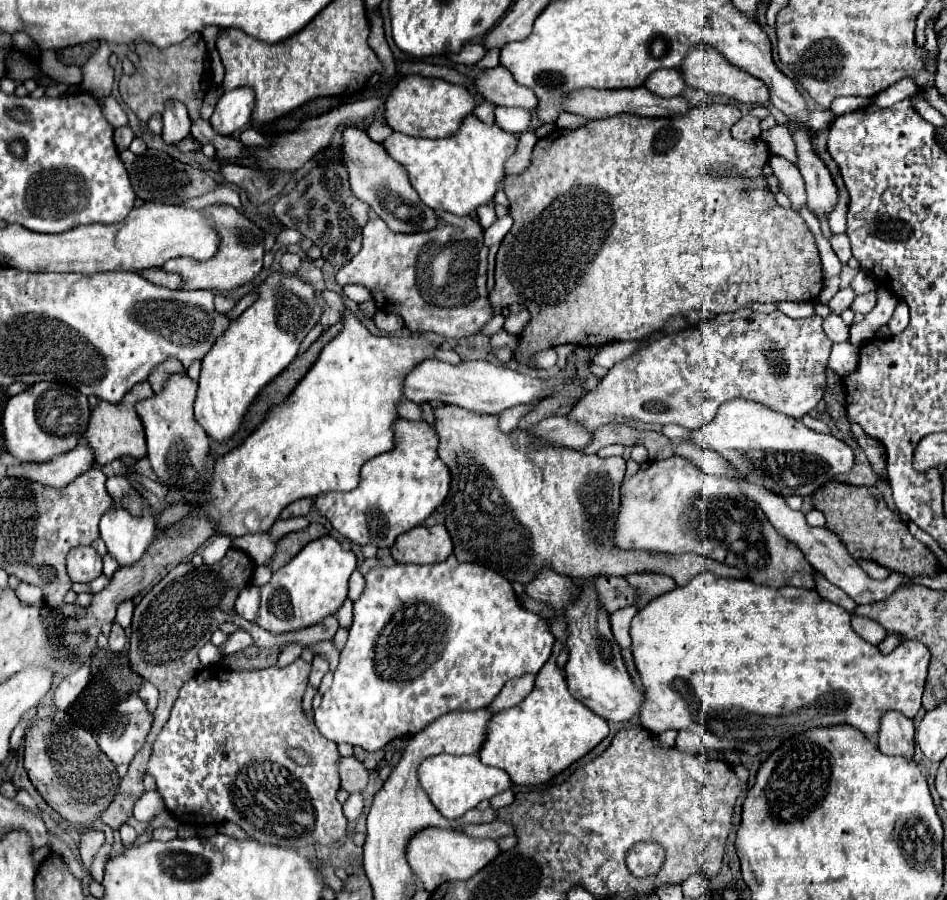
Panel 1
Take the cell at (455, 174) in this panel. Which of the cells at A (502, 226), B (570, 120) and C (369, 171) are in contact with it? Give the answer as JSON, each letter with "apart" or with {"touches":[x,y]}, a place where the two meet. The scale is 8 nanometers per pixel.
{"A":"apart","B":"apart","C":{"touches":[408,178]}}

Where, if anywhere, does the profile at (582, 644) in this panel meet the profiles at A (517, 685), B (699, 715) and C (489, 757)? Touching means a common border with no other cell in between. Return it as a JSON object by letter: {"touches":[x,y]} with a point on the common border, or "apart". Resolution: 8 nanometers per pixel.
{"A":"apart","B":{"touches":[643,704]},"C":{"touches":[579,699]}}

